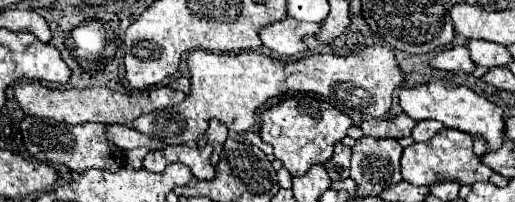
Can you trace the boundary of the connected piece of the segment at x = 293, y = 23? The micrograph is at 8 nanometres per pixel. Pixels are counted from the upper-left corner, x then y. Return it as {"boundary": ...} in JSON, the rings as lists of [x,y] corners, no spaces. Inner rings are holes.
{"boundary":[[[286,17],[286,21],[276,21],[274,25],[262,29],[260,37],[270,51],[286,59],[298,59],[308,53],[308,47],[304,45],[304,37],[316,33],[320,33],[318,23],[302,23],[292,17]]]}

